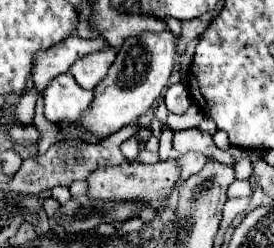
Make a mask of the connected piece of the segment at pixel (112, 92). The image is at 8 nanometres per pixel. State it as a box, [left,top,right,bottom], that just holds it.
[60,31,176,139]

